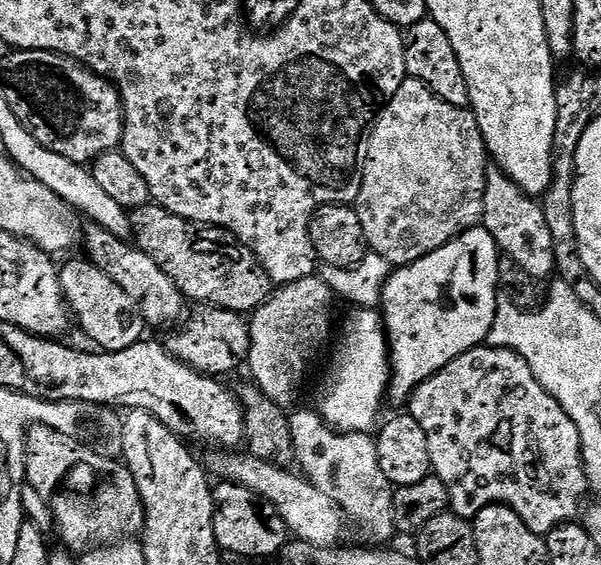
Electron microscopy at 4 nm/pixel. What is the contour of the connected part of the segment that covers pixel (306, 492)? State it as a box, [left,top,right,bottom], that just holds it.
[206,452,345,548]

